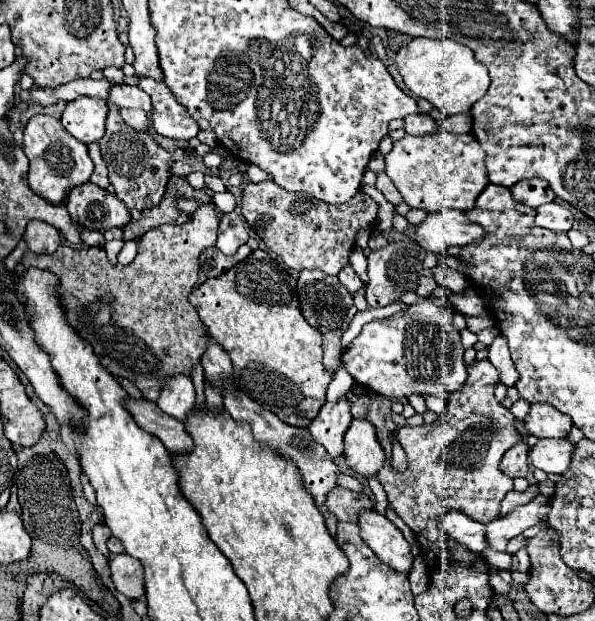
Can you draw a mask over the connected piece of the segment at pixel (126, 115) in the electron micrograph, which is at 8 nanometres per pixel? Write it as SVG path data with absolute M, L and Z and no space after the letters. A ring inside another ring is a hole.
M120 110L120 116L124 118L124 122L128 126L132 126L134 130L140 130L140 132L148 132L148 114L142 112L142 110Z

